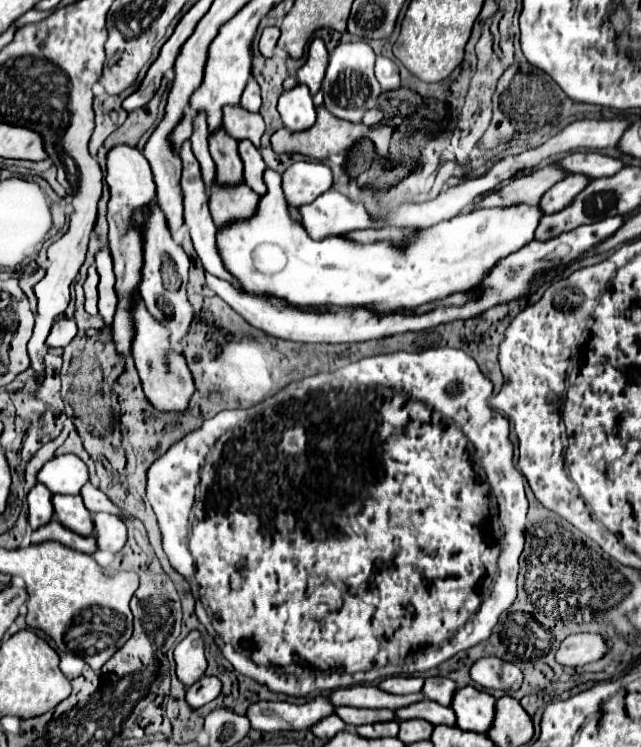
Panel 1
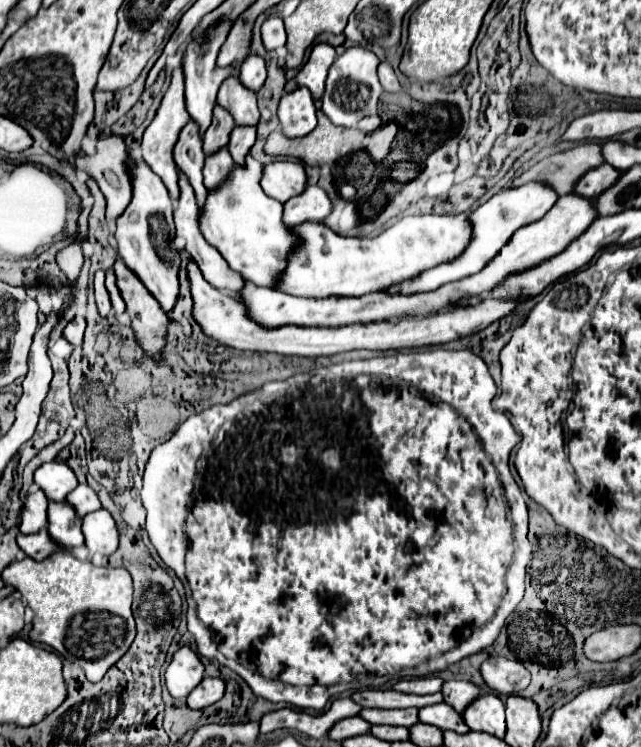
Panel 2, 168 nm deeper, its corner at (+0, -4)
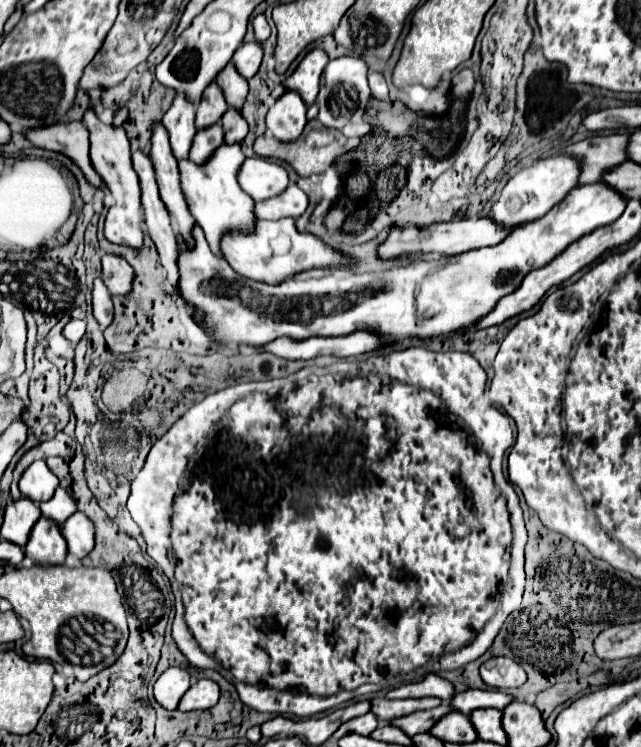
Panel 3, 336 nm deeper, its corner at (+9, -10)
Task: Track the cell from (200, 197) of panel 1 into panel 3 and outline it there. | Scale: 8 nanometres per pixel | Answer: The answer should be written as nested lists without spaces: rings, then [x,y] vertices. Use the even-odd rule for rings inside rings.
[[[180,92],[176,94],[170,110],[162,118],[162,124],[168,128],[168,134],[170,134],[172,152],[178,160],[188,156],[188,148],[192,146],[192,136],[196,134],[194,116],[196,116],[196,104],[192,104]]]

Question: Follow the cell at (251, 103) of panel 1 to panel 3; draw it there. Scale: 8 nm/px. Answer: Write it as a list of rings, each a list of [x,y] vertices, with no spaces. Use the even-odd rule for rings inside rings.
[[[244,42],[232,56],[232,64],[238,68],[244,78],[252,78],[262,62],[262,46],[258,42]]]

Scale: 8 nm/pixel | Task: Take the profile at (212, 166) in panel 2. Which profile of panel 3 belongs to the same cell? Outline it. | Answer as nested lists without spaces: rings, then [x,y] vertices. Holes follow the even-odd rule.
[[[212,124],[208,128],[196,130],[196,136],[190,148],[190,160],[194,160],[196,164],[202,164],[204,160],[208,160],[208,156],[212,156],[212,152],[222,142],[224,142],[224,130],[220,124]]]

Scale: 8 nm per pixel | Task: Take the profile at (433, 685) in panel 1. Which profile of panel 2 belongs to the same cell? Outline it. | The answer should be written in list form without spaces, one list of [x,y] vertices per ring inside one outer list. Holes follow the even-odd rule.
[[[445,682],[441,694],[443,702],[447,702],[455,712],[461,712],[479,696],[479,688],[473,682]]]

